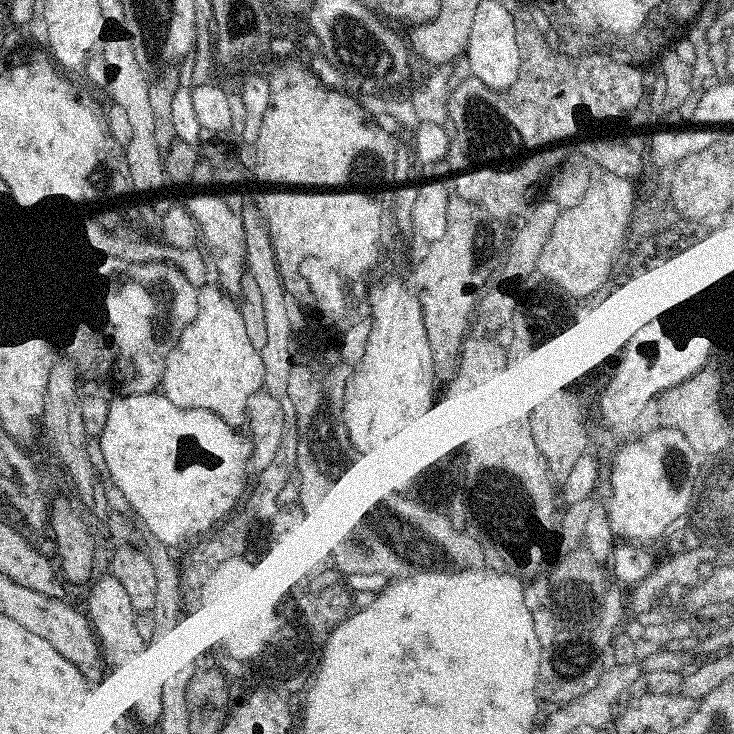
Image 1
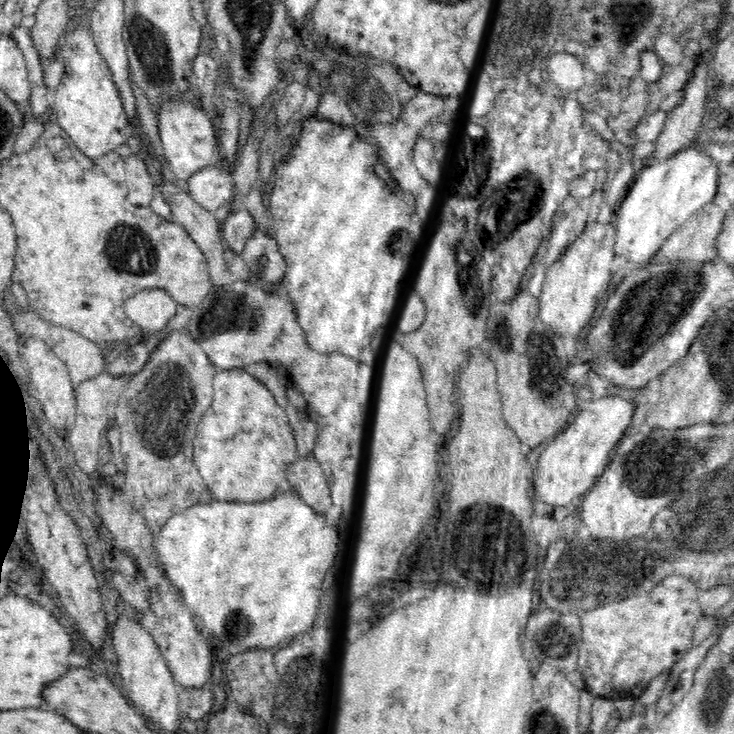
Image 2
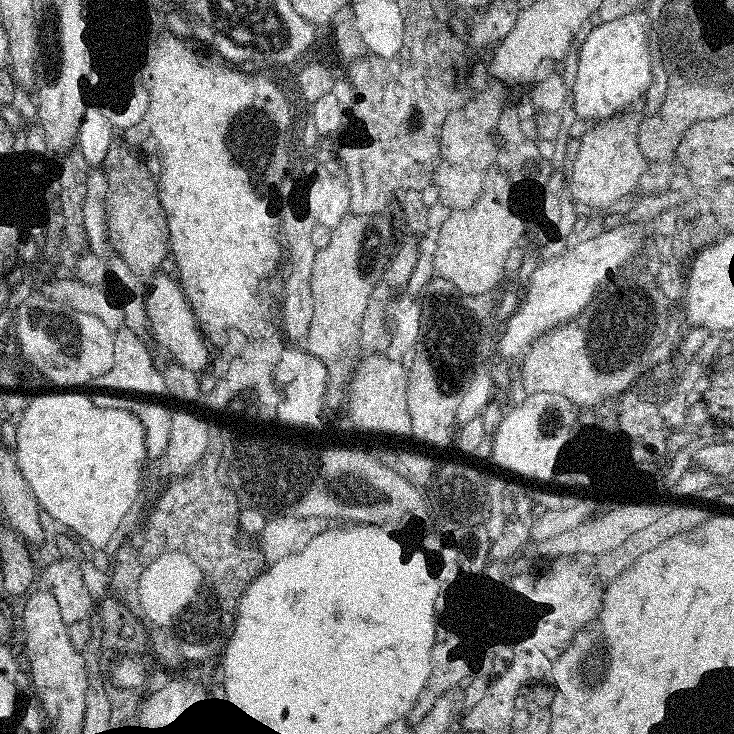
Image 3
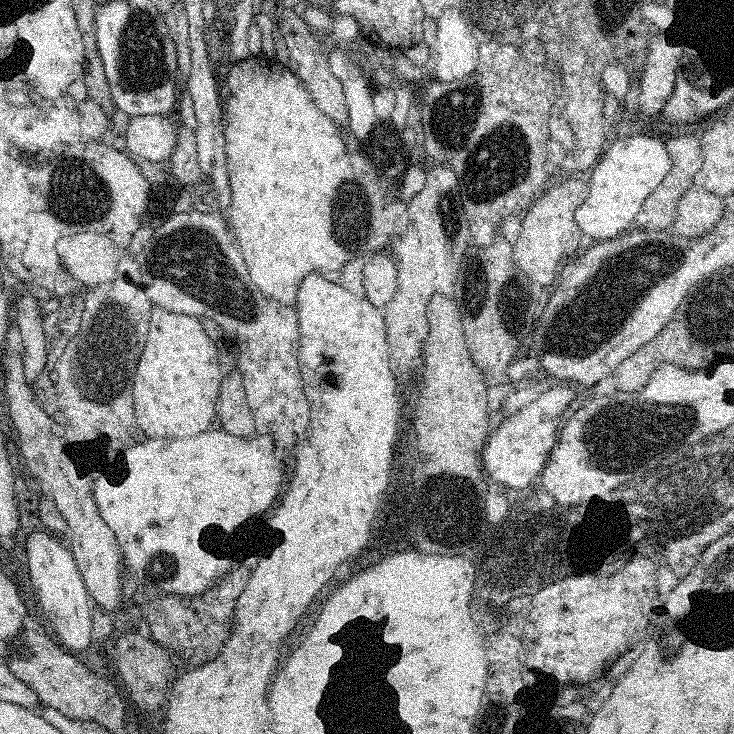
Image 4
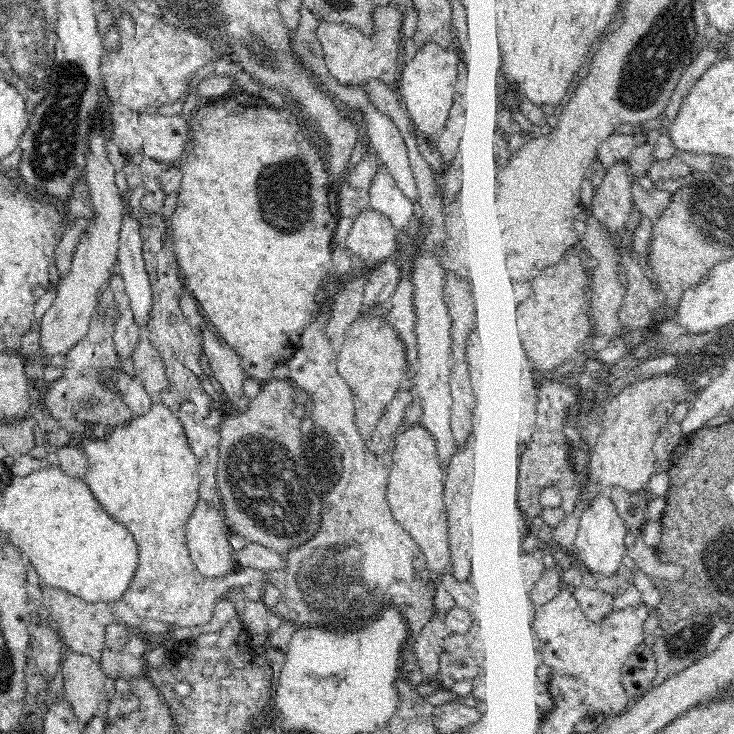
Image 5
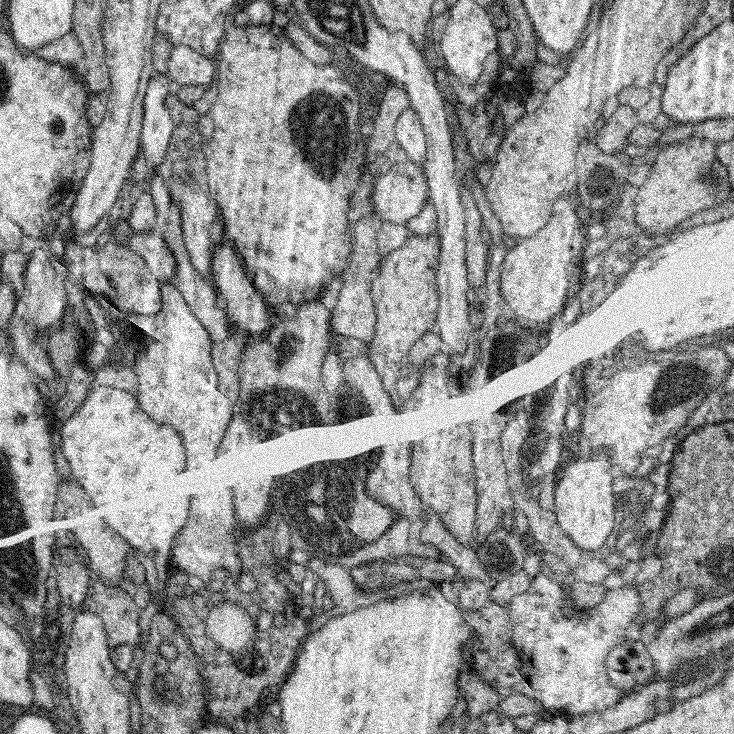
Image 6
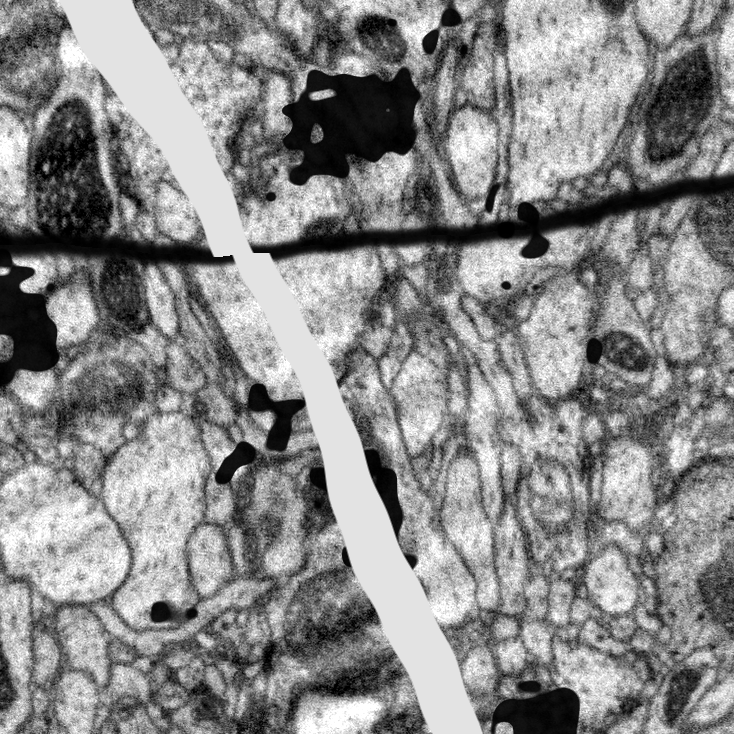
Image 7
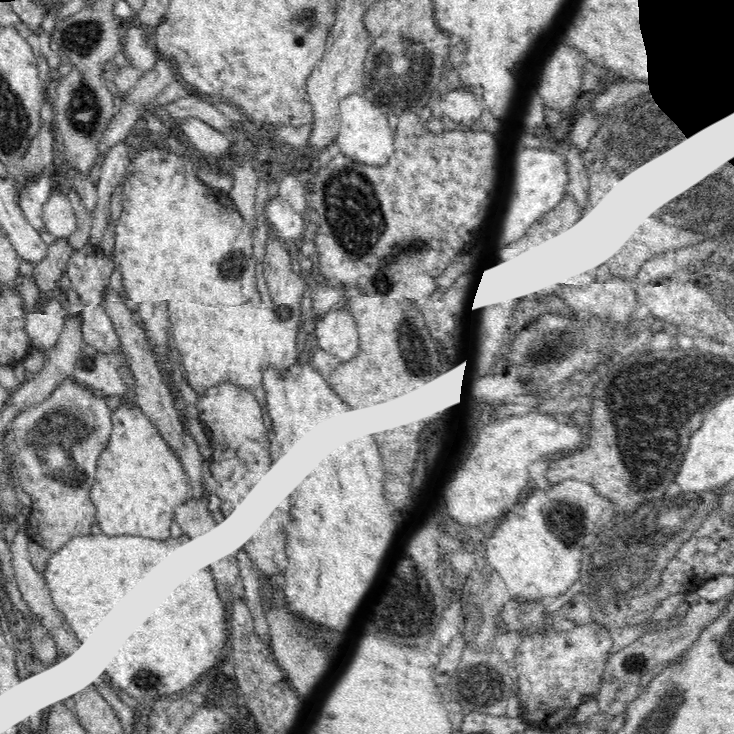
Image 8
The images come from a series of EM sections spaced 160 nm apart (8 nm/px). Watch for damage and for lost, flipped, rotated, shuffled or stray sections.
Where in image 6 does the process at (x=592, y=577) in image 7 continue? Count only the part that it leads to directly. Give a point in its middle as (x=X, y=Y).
(x=586, y=509)

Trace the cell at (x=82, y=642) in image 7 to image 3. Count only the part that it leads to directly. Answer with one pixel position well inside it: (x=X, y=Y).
(x=18, y=499)

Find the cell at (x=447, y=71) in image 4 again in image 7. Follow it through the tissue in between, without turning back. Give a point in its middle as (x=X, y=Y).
(x=472, y=140)

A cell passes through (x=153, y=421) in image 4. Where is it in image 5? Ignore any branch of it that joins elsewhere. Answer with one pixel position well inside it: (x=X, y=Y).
(x=145, y=477)

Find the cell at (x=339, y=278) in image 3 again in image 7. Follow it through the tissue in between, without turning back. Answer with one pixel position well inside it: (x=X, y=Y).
(x=421, y=394)

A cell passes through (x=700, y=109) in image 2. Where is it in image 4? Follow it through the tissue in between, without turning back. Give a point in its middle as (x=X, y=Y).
(x=660, y=81)

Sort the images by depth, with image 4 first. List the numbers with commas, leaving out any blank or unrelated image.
4, 2, 8, 1, 3, 6, 5, 7

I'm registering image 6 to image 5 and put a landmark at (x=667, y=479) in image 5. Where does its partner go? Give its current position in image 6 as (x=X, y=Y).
(x=661, y=474)

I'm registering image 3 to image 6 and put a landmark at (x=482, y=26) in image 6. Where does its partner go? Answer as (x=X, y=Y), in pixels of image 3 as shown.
(x=396, y=14)

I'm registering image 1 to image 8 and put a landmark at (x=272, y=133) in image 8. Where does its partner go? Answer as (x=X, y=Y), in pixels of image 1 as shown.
(x=409, y=24)

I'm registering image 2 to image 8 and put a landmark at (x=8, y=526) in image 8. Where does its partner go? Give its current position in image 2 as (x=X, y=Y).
(x=111, y=496)

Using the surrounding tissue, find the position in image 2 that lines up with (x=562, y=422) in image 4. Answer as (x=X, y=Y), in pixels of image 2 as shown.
(x=598, y=448)

